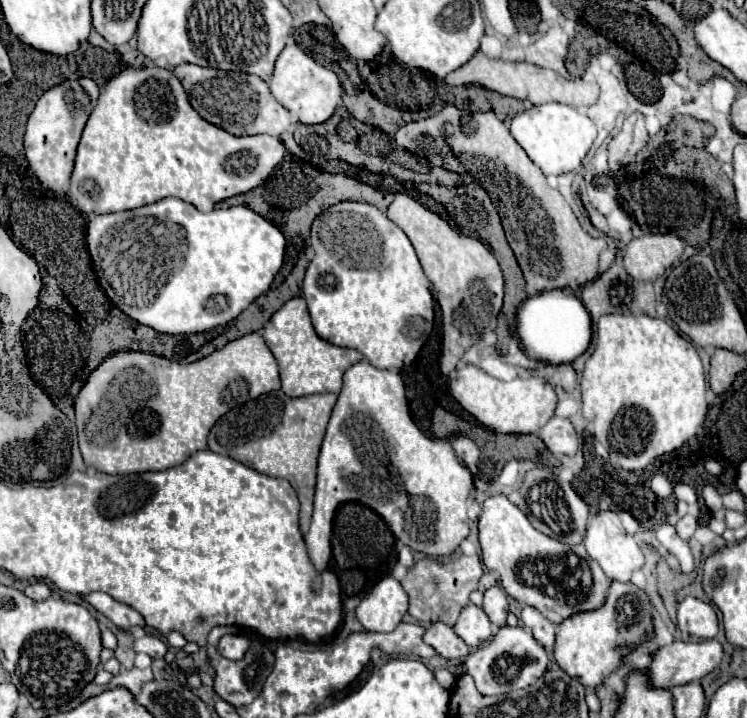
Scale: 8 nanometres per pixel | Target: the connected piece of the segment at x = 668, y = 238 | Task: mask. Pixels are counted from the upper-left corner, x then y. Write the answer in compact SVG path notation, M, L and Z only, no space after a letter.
M644 234L626 246L624 270L638 282L654 282L682 256L684 246L672 234Z

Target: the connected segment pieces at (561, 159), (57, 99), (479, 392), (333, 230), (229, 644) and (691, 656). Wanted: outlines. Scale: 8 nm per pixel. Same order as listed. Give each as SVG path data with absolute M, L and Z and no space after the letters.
M556 102L534 106L534 108L530 108L526 112L520 112L518 116L512 118L510 134L524 148L528 158L546 176L572 172L572 170L576 170L582 164L586 152L590 150L592 142L596 140L596 126L594 126L594 122L586 114L578 112L579 109L583 111L583 108L587 107L589 106L584 106L584 104L580 104L580 106L566 106L566 104L556 104Z
M80 78L80 80L66 80L58 88L52 88L34 106L24 132L24 156L28 160L30 172L38 178L42 190L52 194L68 192L76 148L84 124L96 106L96 100L98 100L96 82L90 78Z
M472 364L450 374L450 392L466 412L498 434L536 434L554 416L556 408L556 392L544 378L530 376L502 382Z
M342 202L314 220L312 248L316 256L306 270L302 298L308 302L316 334L334 346L360 350L380 370L410 366L434 328L434 298L408 236L372 204Z
M228 634L228 636L220 638L218 654L224 656L224 658L228 658L228 660L242 660L244 654L246 654L246 650L248 650L248 646L250 646L248 638Z
M700 640L700 642L672 642L658 648L652 654L652 662L646 670L652 688L674 688L688 682L698 682L702 676L710 674L722 660L722 646L718 640Z

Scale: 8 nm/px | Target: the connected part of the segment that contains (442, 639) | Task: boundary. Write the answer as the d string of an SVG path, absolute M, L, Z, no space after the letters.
M434 622L426 630L424 642L430 644L446 660L464 660L470 654L470 648L464 644L464 640L448 624L442 622Z

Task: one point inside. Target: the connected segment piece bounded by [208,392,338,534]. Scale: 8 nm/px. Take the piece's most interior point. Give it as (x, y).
(279, 436)

